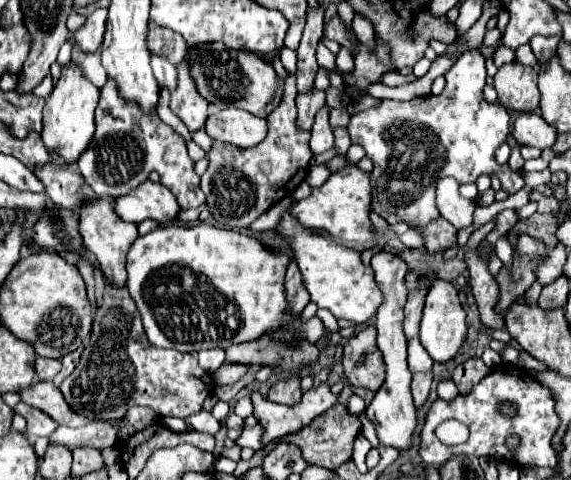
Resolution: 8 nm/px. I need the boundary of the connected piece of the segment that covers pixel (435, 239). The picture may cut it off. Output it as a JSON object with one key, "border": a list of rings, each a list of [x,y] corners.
{"border":[[[437,217],[435,221],[431,221],[431,225],[413,227],[413,229],[425,237],[427,251],[439,251],[439,249],[451,247],[457,241],[457,229],[449,225],[449,221],[443,217]]]}

